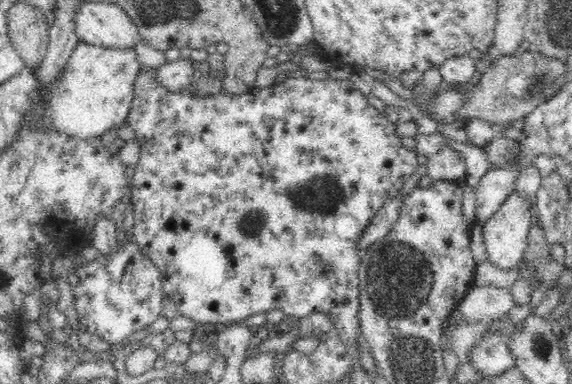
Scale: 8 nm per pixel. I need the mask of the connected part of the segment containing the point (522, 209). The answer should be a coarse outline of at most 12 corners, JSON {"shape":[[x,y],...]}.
{"shape":[[514,191],[483,229],[500,269],[523,263],[534,206]]}

